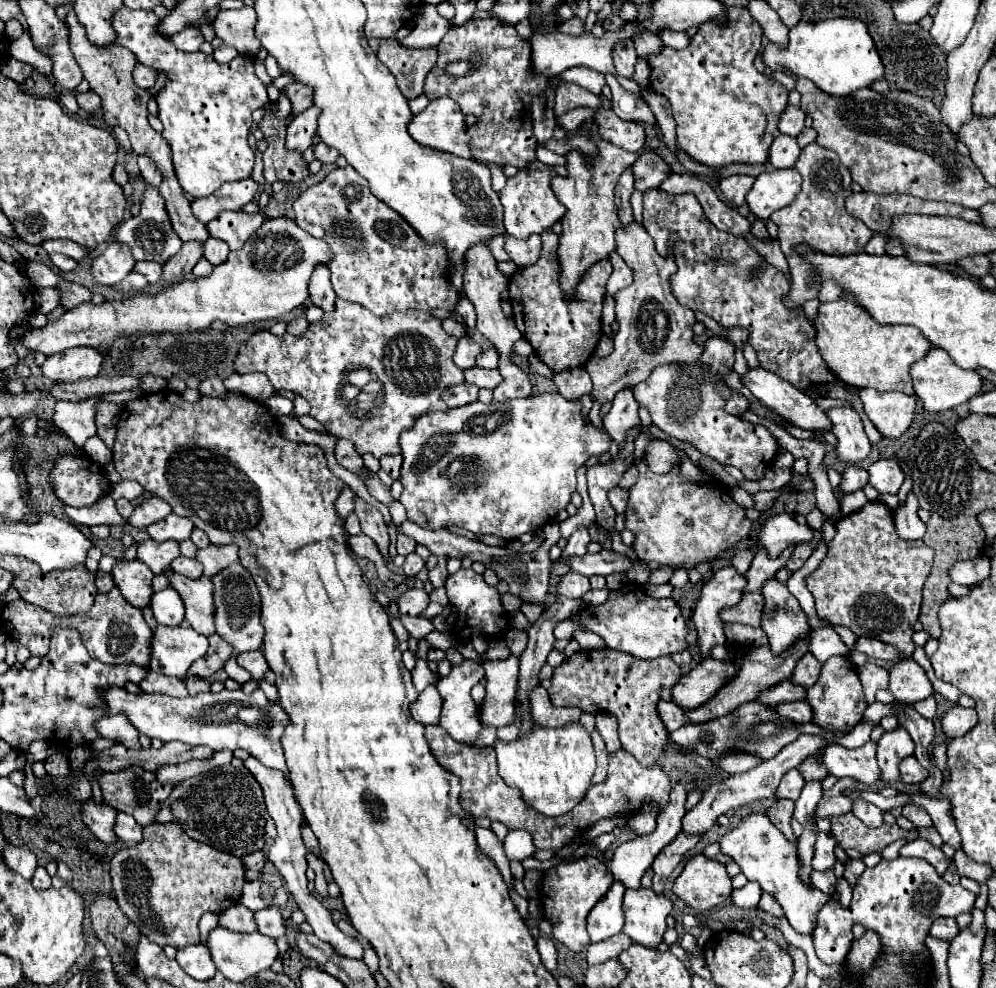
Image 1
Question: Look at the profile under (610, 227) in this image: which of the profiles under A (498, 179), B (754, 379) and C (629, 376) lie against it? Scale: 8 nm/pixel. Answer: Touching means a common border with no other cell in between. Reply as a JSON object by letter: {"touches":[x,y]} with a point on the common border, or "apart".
{"A":"apart","B":"apart","C":{"touches":[615,238]}}

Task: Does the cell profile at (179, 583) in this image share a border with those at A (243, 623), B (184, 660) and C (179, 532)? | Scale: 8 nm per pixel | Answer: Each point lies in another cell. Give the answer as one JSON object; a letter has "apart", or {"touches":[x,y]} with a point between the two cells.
{"A":{"touches":[214,605]},"B":{"touches":[198,632]},"C":"apart"}

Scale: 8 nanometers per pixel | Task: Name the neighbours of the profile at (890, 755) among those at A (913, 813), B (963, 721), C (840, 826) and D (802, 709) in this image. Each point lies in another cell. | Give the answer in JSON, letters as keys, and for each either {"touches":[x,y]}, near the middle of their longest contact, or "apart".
{"A":"apart","B":"apart","C":"apart","D":"apart"}

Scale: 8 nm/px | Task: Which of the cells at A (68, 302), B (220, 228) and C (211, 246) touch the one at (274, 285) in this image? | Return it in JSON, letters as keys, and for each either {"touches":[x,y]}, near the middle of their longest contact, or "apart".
{"A":{"touches":[78,305]},"B":{"touches":[249,238]},"C":{"touches":[224,260]}}

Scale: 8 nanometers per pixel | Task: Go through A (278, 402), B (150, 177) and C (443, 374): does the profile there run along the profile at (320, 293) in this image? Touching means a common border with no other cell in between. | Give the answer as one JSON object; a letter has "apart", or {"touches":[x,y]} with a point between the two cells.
{"A":"apart","B":"apart","C":{"touches":[335,308]}}

